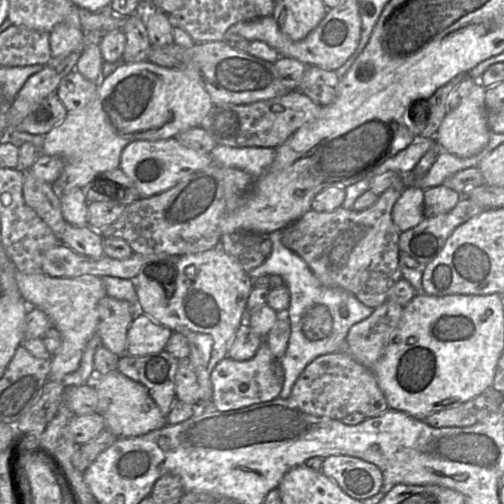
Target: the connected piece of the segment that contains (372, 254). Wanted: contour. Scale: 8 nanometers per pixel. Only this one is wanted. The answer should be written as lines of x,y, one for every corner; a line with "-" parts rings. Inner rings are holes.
404,176
399,177
374,205
362,211
342,206
331,212
310,209
281,230
281,241
307,263
322,285
344,289
367,307
376,309
401,279
400,232
392,221
392,209
405,188

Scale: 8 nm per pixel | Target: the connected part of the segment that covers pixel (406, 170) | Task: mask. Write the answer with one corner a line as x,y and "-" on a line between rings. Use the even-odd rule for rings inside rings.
418,138
398,154
387,159
375,168
371,176
380,175
386,171
396,171
401,175
410,174
433,144
434,139

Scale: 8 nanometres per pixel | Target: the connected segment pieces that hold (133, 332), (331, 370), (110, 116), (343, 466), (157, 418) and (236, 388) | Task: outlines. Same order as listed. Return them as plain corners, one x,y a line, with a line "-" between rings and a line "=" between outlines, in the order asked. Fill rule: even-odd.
138,312
131,322
126,339
126,354
145,356
165,349
172,330
143,312
=
347,352
321,355
310,362
293,385
289,398
308,414
335,420
342,420
355,412
364,414
366,418
376,417
389,409
385,395
372,370
356,362
=
148,60
121,63
110,75
98,81
95,97
88,105
68,111
65,119
44,135
41,154
59,156
65,161
61,175
52,183
53,191
60,198
74,187
85,187
98,174
119,168
123,149
133,141
174,138
188,129
200,127
213,105
195,67
165,68
=
328,456
323,459
320,471
357,500
363,501
383,489
383,474
380,468
358,457
=
118,370
103,376
95,376
92,381
98,396
98,412
105,420
105,429
113,433
117,438
128,438
147,434
167,425
164,417
150,397
147,388
128,378
=
263,341
254,357
249,360
222,359
212,370
210,379
213,386
210,406
225,412
278,398
284,383
284,371
280,359
273,355

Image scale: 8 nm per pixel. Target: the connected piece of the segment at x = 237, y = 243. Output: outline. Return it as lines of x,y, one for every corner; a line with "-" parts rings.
236,231
222,235
220,247
249,273
270,255
272,242
266,235
250,231

